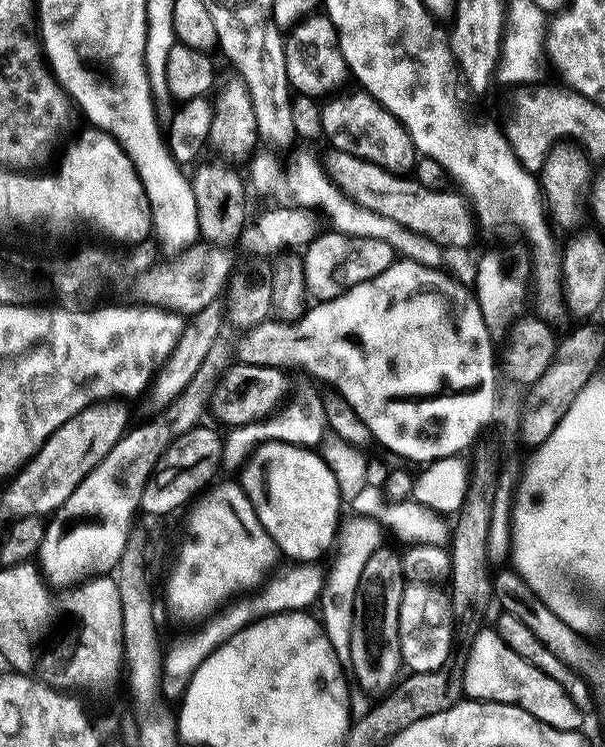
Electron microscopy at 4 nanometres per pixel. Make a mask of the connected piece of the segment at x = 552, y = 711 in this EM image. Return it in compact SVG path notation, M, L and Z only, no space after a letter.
M494 630L480 632L472 640L472 649L467 650L464 657L464 686L463 695L468 698L479 698L483 701L498 702L499 704L518 704L522 710L534 714L534 718L545 720L550 726L555 728L566 728L569 730L583 729L585 713L576 711L576 708L570 702L566 690L558 686L550 678L550 674L542 674L538 666L530 666L526 658L518 658L510 646L504 645L502 638Z

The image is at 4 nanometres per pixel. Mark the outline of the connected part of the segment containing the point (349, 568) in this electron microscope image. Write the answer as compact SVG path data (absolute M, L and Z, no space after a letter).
M351 515L350 519L348 517L339 525L337 531L337 543L334 548L334 560L332 566L328 568L325 577L325 596L320 604L322 606L322 614L320 613L320 618L324 626L324 632L327 637L330 638L332 643L342 644L349 640L352 634L352 622L354 620L354 610L351 607L352 604L355 605L356 595L359 591L360 580L362 576L362 571L365 569L365 564L370 560L370 555L374 554L374 550L381 547L383 543L382 535L384 535L384 530L377 520L368 518L361 515Z

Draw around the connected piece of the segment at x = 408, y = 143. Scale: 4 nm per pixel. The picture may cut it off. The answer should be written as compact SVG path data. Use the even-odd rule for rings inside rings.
M355 91L349 96L336 94L323 101L323 139L329 140L335 151L354 154L358 159L374 162L388 172L411 173L417 165L418 153L410 134L402 126L402 122L394 118L394 114L390 114L390 110L383 108L368 92Z

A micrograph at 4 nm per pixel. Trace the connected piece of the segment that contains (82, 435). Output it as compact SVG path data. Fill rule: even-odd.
M116 403L91 404L74 414L74 418L58 426L58 430L50 434L48 441L36 451L35 456L11 477L7 485L9 488L4 492L4 500L13 512L13 517L47 517L47 512L48 515L55 513L66 502L66 498L74 494L78 482L82 482L82 478L86 478L86 474L90 474L90 470L94 470L94 466L98 466L106 454L110 454L112 447L130 427L127 406Z

